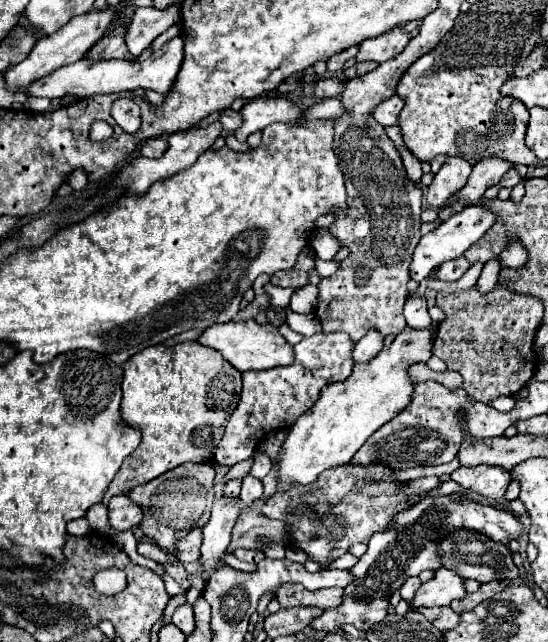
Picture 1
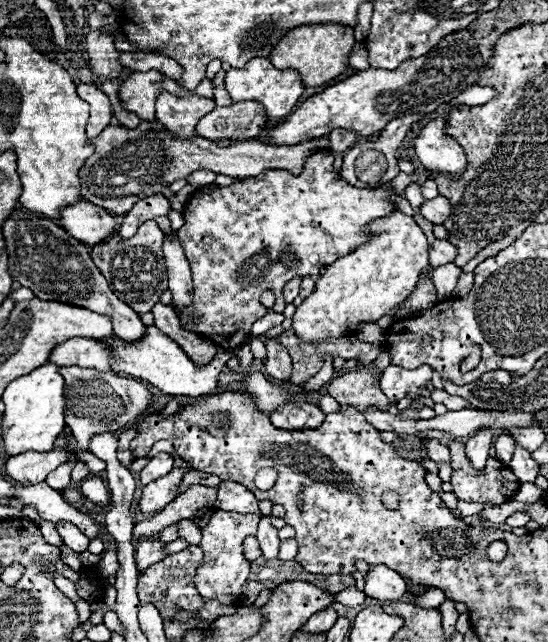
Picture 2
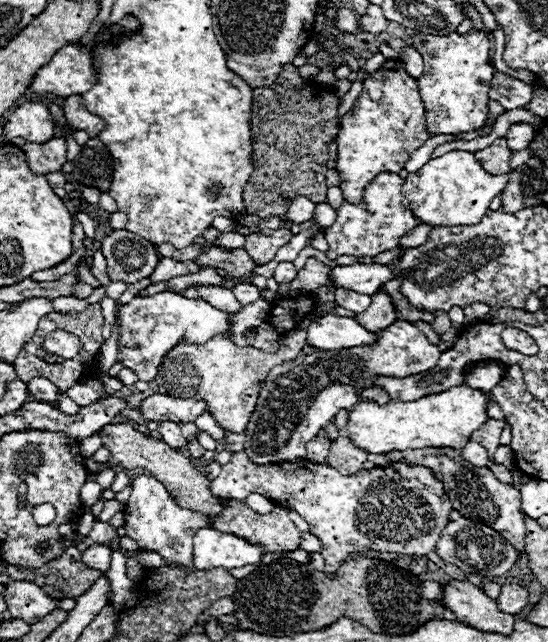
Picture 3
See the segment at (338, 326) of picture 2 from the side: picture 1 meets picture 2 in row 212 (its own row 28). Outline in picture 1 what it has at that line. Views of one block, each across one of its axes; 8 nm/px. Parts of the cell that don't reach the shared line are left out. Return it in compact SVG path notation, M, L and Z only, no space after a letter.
M396 26L394 30L388 30L380 36L366 38L364 42L360 42L356 60L358 62L372 60L372 62L378 62L378 64L386 62L390 58L396 58L406 48L408 42L410 42L410 34L404 32L402 26Z

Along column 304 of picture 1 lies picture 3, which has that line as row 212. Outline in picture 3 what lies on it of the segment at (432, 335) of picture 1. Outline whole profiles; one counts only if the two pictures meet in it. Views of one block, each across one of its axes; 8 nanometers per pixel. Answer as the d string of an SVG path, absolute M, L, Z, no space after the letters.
M448 152L430 160L418 172L408 174L402 194L410 200L412 214L422 224L430 226L470 226L478 224L490 206L490 200L500 194L508 176L488 174L472 152Z

